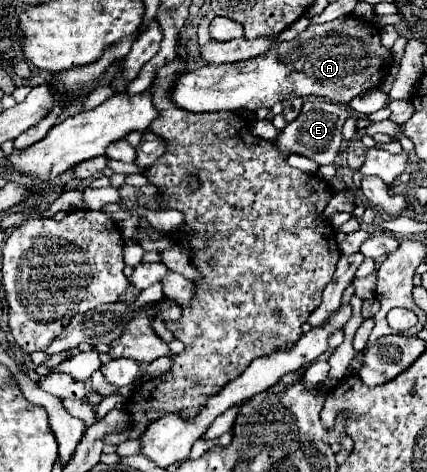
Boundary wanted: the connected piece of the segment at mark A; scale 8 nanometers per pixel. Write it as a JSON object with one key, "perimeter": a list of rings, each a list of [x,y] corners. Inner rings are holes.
{"perimeter":[[[342,16],[326,24],[310,24],[304,32],[300,32],[290,42],[274,42],[268,52],[242,62],[232,64],[208,64],[200,70],[186,72],[180,76],[172,90],[172,100],[176,106],[188,112],[218,112],[218,110],[258,110],[272,108],[276,102],[282,102],[292,96],[320,96],[330,102],[346,104],[354,96],[360,96],[376,86],[380,86],[390,70],[392,54],[380,44],[380,36],[368,36],[366,20],[354,16]]]}

